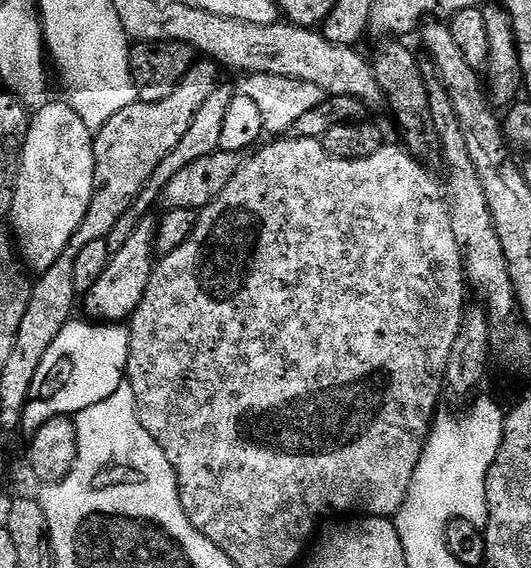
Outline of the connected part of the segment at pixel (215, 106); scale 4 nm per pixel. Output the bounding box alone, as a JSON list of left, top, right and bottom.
[106,84,232,254]

